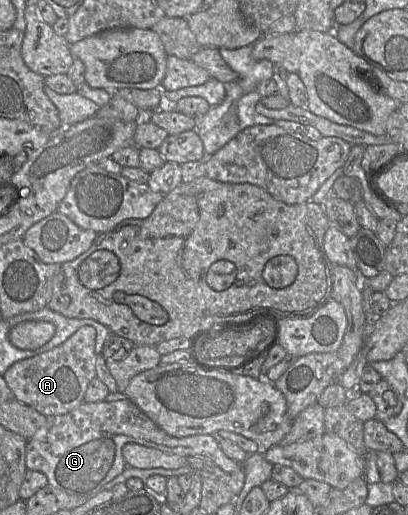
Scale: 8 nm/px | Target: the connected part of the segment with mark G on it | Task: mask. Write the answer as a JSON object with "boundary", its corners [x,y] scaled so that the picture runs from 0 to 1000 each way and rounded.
{"boundary":[[[316,773],[267,781],[201,781],[176,798],[120,812],[120,825],[66,854],[64,907],[113,922],[118,940],[172,961],[225,965],[314,905],[299,883],[309,860],[326,858],[412,882],[502,887],[566,920],[593,901],[561,889],[517,843],[429,849],[385,827]]]}

